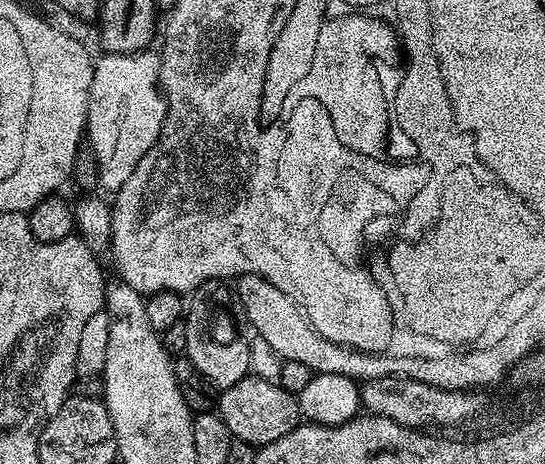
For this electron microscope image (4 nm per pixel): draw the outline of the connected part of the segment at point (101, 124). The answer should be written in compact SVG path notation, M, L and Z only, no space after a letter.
M155 50L136 51L133 55L118 55L115 53L101 54L101 59L95 60L92 69L92 84L88 90L88 126L86 128L86 137L90 141L90 145L97 157L99 186L108 190L109 193L115 193L122 189L122 185L126 185L126 180L130 178L130 173L134 173L134 169L138 165L138 161L142 161L142 157L146 157L146 153L158 141L158 137L162 133L162 125L166 117L166 101L163 93L160 92L160 56Z

